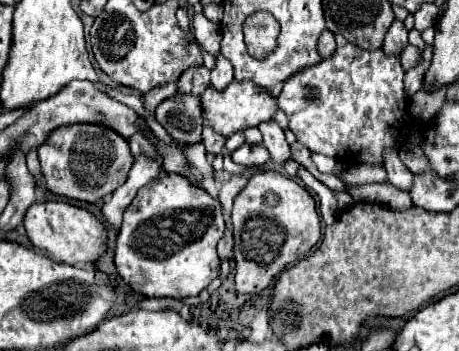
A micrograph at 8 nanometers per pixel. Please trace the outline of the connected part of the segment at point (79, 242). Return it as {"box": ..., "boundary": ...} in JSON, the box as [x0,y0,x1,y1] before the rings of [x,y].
{"box":[24,201,108,265],"boundary":[[[46,201],[34,203],[24,215],[26,235],[34,247],[44,249],[52,259],[64,261],[70,265],[90,263],[94,265],[108,249],[108,227],[102,219],[90,213],[84,207],[76,207],[64,201]]]}

